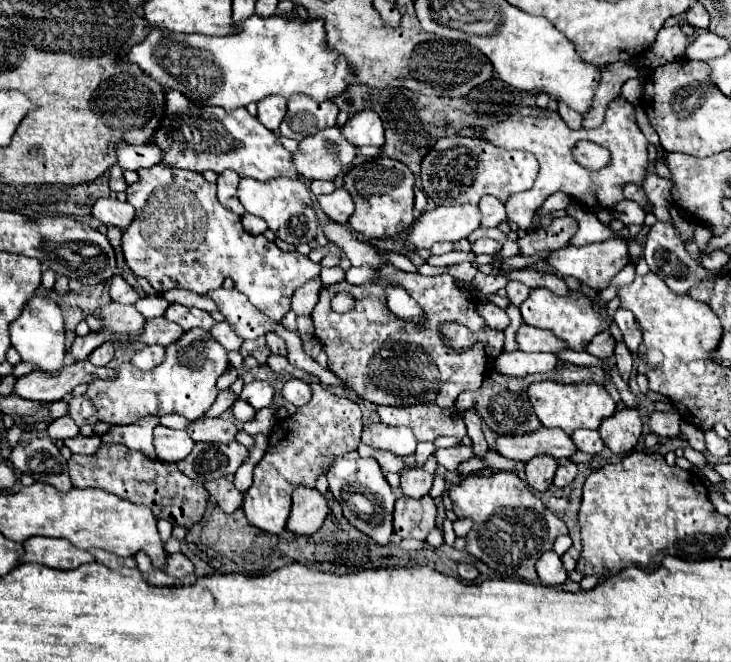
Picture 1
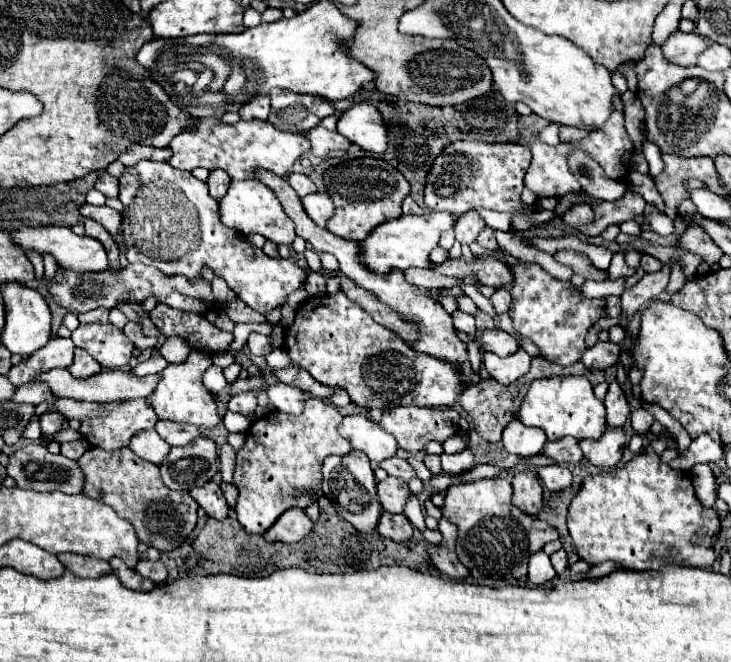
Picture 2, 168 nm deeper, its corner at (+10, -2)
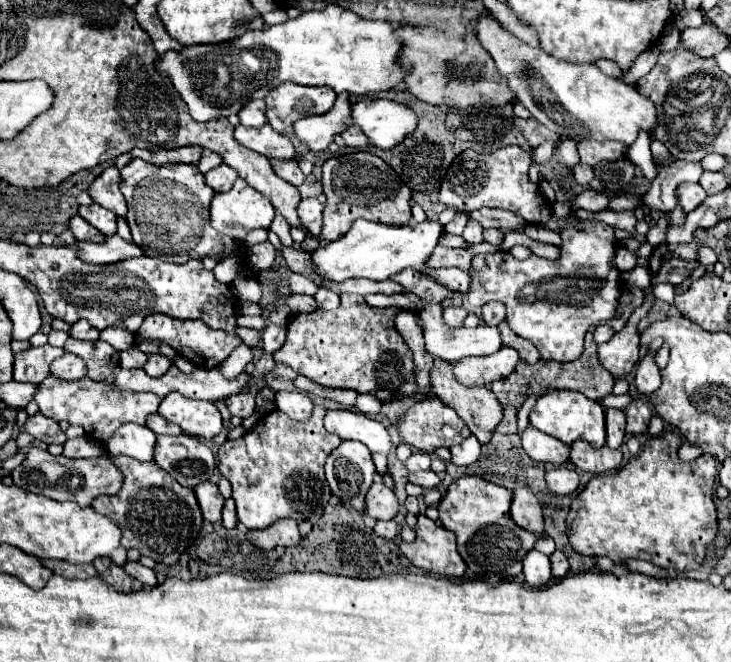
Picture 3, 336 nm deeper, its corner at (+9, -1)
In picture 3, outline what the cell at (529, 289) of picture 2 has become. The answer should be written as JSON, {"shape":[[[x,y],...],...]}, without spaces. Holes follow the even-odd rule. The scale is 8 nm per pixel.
{"shape":[[[585,219],[583,223],[591,223],[591,227],[563,227],[563,231],[559,231],[561,257],[557,261],[537,255],[519,261],[507,251],[473,255],[471,259],[469,303],[475,307],[501,299],[507,307],[511,331],[529,339],[545,361],[575,361],[583,353],[583,339],[589,327],[615,317],[623,291],[623,281],[615,267],[615,229],[597,219]],[[549,299],[563,299],[563,303],[553,303]]]}

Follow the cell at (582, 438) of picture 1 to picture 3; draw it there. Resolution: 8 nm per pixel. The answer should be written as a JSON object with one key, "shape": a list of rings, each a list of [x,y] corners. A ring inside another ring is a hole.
{"shape":[[[527,425],[527,429],[523,431],[521,443],[523,443],[525,453],[539,463],[549,463],[549,465],[559,467],[569,461],[569,445],[537,431],[531,425]]]}

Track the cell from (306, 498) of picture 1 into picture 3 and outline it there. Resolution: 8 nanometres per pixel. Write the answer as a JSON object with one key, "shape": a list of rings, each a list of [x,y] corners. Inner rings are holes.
{"shape":[[[279,519],[271,527],[265,527],[259,531],[247,531],[247,539],[265,551],[273,547],[297,545],[301,541],[295,519]]]}

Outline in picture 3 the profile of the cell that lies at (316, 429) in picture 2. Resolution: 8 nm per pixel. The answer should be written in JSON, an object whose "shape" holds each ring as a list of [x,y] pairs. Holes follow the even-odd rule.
{"shape":[[[315,407],[309,421],[293,421],[275,409],[273,413],[263,415],[245,437],[235,441],[227,439],[221,445],[217,467],[233,487],[237,519],[247,529],[265,529],[283,517],[313,521],[323,513],[331,499],[323,465],[331,449],[341,443],[337,435],[325,431],[323,417],[325,407]]]}

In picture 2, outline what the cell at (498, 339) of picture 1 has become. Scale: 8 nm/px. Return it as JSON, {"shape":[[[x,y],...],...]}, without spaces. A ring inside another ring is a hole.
{"shape":[[[456,310],[456,312],[452,314],[452,318],[454,318],[454,326],[456,326],[456,330],[460,330],[460,332],[466,332],[468,336],[476,336],[474,316],[468,316],[468,314],[464,314],[464,312]]]}

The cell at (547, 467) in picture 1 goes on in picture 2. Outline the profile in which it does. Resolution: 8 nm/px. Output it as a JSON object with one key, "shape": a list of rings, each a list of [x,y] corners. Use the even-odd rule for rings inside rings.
{"shape":[[[522,470],[514,474],[512,486],[514,486],[514,504],[528,514],[538,514],[542,508],[542,484],[538,474],[532,470]]]}

